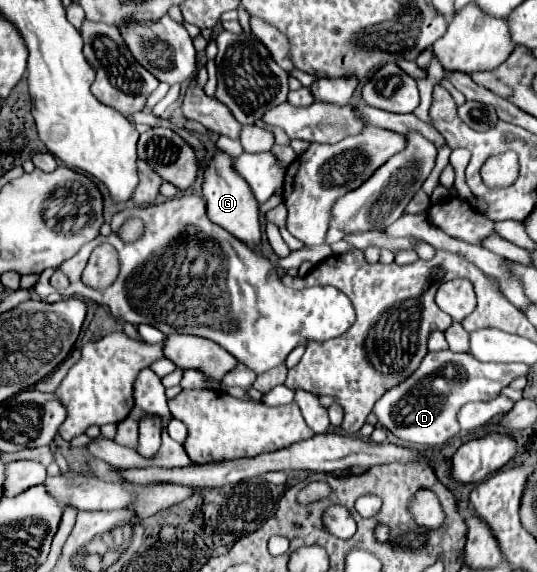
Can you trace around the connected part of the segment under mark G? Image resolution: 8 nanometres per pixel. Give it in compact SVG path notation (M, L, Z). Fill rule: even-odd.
M217 150L213 160L209 160L209 164L205 166L203 198L207 200L207 216L211 222L219 224L221 228L229 230L239 240L249 244L251 248L255 248L255 244L261 238L259 204L257 204L253 192L249 192L249 184L245 184L245 180L241 180L241 176L237 176L237 172L233 172L233 158L229 154L225 154L223 150Z

